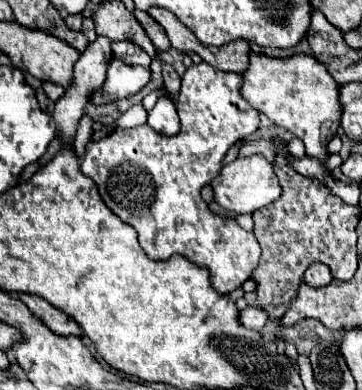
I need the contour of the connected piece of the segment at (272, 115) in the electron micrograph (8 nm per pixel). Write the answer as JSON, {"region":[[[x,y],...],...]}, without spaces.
{"region":[[[251,53],[251,65],[249,69],[243,73],[243,89],[241,95],[261,113],[265,113],[275,125],[289,129],[295,137],[299,137],[305,143],[307,155],[309,157],[317,157],[321,161],[327,159],[327,143],[337,135],[337,129],[341,125],[341,111],[343,105],[339,101],[339,83],[331,77],[331,73],[327,71],[327,67],[323,63],[319,63],[315,57],[309,55],[293,55],[287,59],[271,59],[265,55],[255,55]]]}

